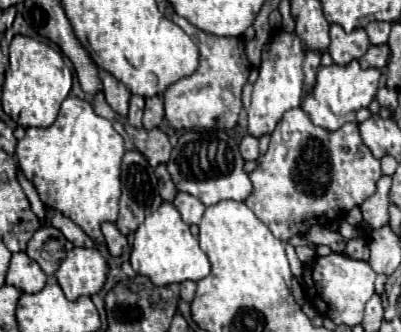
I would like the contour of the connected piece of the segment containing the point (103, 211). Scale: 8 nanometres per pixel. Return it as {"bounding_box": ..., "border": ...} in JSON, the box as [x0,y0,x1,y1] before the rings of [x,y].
{"bounding_box":[17,96,125,242],"border":[[[67,96],[61,104],[57,120],[49,128],[27,128],[25,136],[17,142],[17,160],[25,176],[35,184],[39,198],[45,206],[61,210],[67,218],[83,228],[83,232],[95,242],[103,242],[101,224],[117,220],[117,202],[121,196],[121,158],[125,154],[125,142],[107,118],[93,112],[91,102],[77,96]]]}

